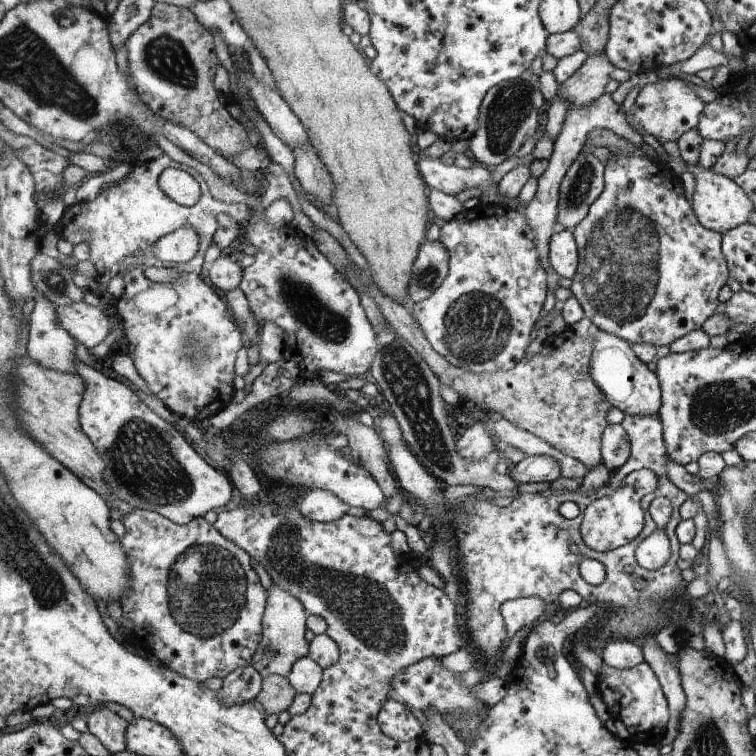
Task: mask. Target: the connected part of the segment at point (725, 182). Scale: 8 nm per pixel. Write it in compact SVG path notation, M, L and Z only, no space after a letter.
M688 165L687 170L694 175L696 181L692 206L702 226L725 235L747 223L749 214L754 211L754 201L747 196L737 182L730 177L714 172L711 168L707 170L699 165Z

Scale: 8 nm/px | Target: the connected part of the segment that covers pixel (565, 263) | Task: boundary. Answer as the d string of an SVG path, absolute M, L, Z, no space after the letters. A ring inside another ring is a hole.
M559 229L550 244L552 268L562 278L573 279L579 271L579 248L573 230Z

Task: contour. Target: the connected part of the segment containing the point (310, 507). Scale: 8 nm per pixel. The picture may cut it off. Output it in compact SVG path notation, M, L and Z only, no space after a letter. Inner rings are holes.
M321 488L303 494L297 504L297 510L303 517L321 523L340 520L347 515L349 508L339 496Z

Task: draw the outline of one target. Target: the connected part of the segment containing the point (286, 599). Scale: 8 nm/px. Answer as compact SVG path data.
M273 584L273 588L268 592L263 622L263 640L258 652L255 652L252 664L261 672L264 678L271 674L289 677L293 664L299 658L309 656L310 643L305 638L305 632L308 629L307 612L305 612L307 608L293 592L289 592L287 588L281 588L279 584Z

